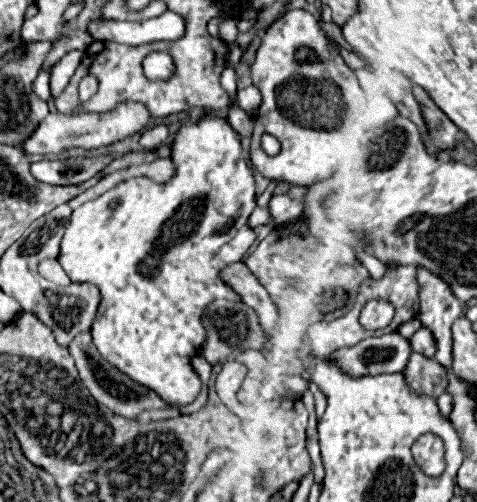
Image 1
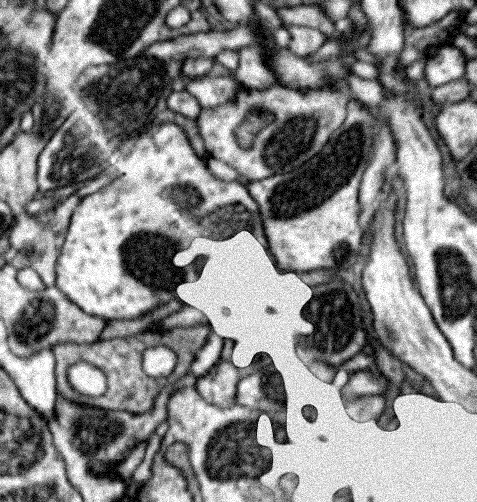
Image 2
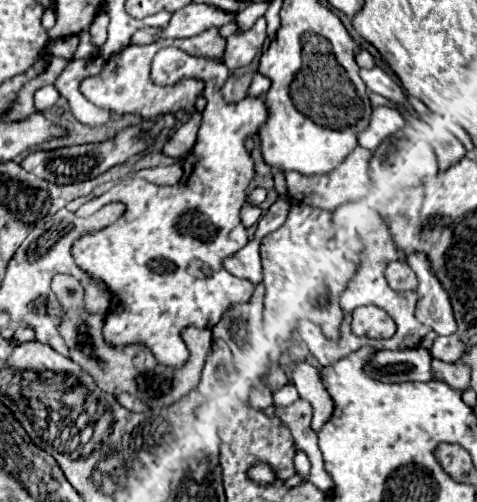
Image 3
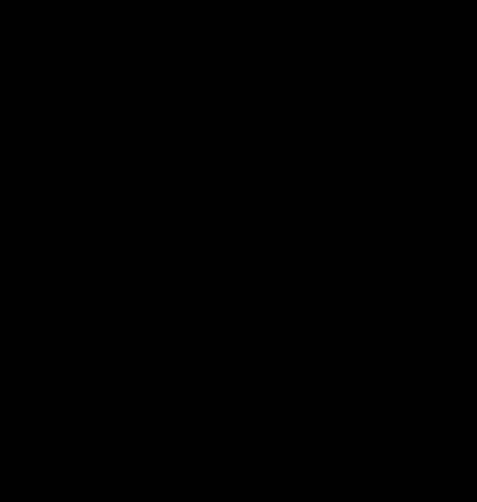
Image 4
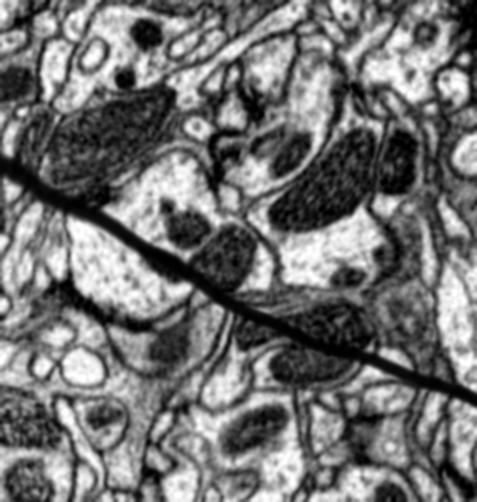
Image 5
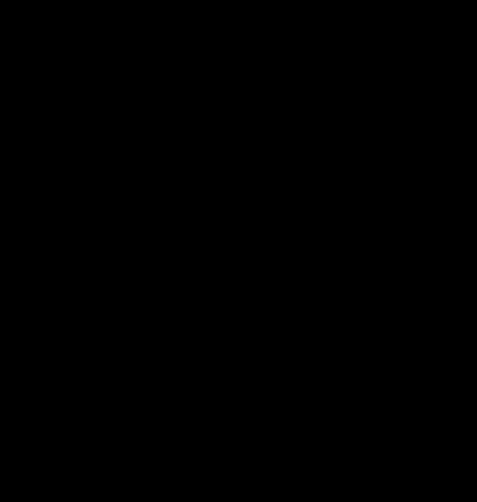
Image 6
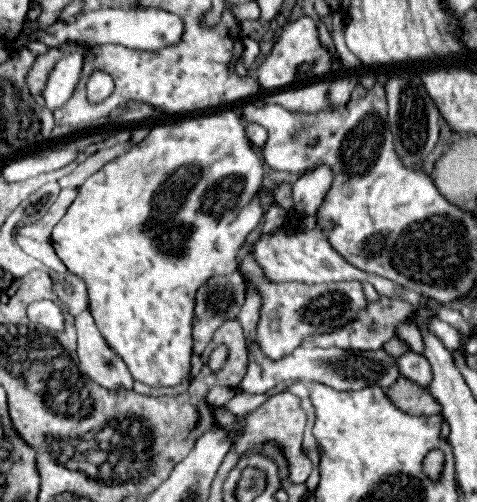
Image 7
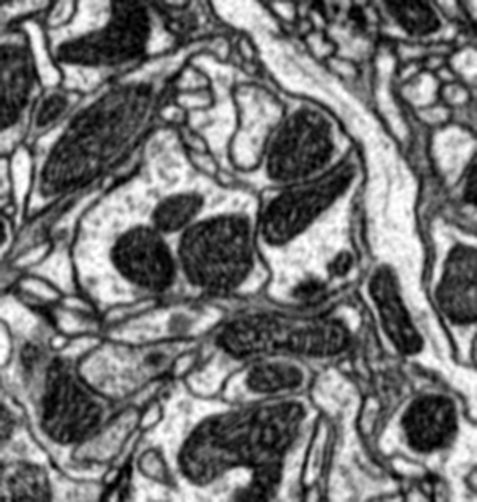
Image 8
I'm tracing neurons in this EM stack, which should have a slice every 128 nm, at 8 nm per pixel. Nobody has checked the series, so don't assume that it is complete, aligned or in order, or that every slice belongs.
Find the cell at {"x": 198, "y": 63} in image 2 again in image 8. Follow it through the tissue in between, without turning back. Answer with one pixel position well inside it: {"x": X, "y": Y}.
{"x": 190, "y": 80}

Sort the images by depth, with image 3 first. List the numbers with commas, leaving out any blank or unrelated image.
3, 1, 7, 5, 2, 8

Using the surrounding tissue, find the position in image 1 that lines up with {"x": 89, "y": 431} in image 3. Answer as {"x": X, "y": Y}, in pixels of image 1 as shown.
{"x": 96, "y": 440}

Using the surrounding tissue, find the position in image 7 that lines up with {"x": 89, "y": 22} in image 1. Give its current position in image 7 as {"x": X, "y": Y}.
{"x": 99, "y": 24}

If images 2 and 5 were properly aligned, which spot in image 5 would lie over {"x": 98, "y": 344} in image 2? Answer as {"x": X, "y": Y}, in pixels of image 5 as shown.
{"x": 102, "y": 333}

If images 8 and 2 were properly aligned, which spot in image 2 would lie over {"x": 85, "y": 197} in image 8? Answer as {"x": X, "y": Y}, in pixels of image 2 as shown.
{"x": 89, "y": 196}

